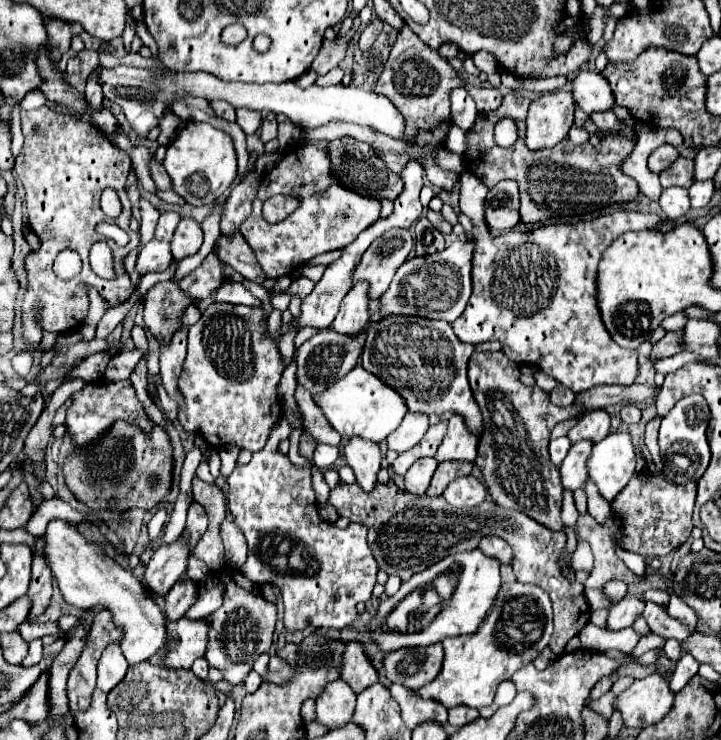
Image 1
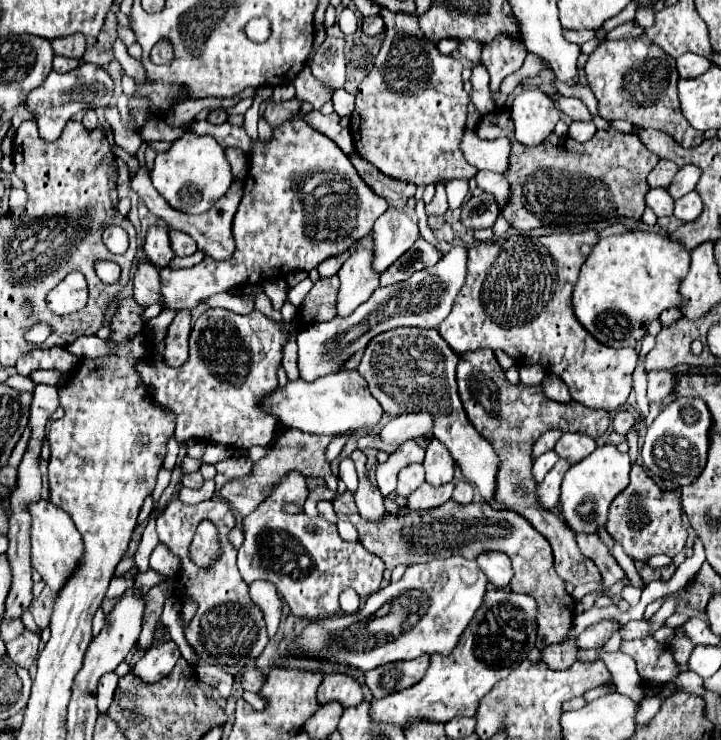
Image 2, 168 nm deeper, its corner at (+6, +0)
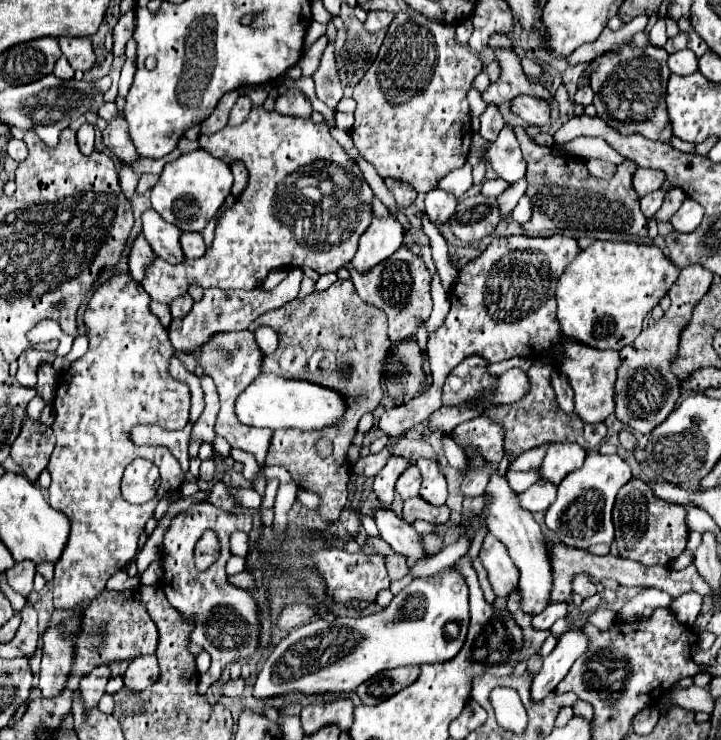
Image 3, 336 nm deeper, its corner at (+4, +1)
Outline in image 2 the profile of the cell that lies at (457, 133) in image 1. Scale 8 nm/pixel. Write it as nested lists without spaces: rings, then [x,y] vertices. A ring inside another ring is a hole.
[[[466,131],[462,145],[460,145],[466,161],[474,165],[476,169],[488,169],[494,173],[506,173],[508,171],[508,159],[512,143],[506,137],[498,137],[494,141],[480,139],[474,131]]]

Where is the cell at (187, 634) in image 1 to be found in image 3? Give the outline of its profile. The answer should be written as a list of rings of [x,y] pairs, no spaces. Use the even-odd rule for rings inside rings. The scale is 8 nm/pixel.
[[[156,654],[138,656],[130,662],[124,674],[124,686],[130,690],[146,690],[158,680],[158,676],[160,676],[160,664]]]

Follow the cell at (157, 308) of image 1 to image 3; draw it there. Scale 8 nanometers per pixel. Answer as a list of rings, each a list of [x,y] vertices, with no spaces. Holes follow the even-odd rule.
[[[142,234],[134,240],[132,244],[132,252],[130,252],[130,258],[128,258],[128,266],[130,266],[130,274],[132,278],[140,284],[142,278],[146,276],[146,268],[148,264],[152,264],[156,260],[150,244],[142,238]]]

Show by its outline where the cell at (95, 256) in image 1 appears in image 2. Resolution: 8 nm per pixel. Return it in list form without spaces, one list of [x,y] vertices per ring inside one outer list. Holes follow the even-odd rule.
[[[98,261],[94,267],[96,267],[96,275],[102,279],[103,283],[117,283],[121,269],[116,263],[112,261]]]

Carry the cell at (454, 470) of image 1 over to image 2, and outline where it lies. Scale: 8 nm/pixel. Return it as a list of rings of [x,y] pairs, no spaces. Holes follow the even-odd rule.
[[[428,483],[420,485],[420,489],[416,489],[410,497],[408,497],[408,509],[412,511],[428,511],[432,507],[440,507],[440,503],[450,501],[454,491],[454,483],[446,483],[442,487],[432,487]]]

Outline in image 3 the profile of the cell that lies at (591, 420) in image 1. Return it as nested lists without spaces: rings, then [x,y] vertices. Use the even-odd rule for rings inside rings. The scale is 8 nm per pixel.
[[[558,442],[548,448],[548,454],[540,466],[542,478],[560,484],[566,474],[578,470],[586,460],[586,450],[574,442]]]

